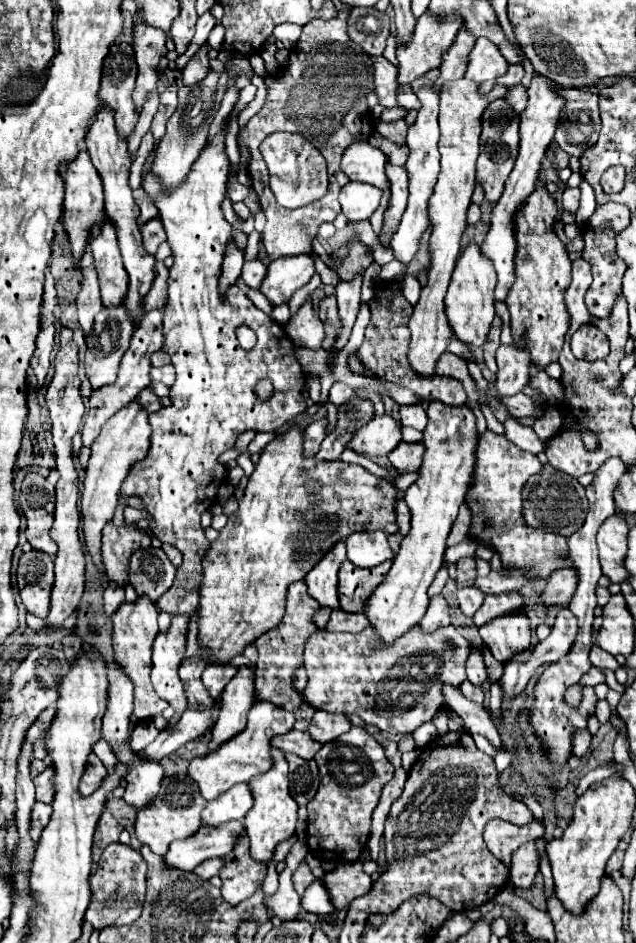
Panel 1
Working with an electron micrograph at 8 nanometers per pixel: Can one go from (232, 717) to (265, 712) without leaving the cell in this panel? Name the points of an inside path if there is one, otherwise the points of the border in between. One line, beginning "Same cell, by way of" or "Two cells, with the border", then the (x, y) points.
Two cells, with the border (210, 752), (216, 751), (216, 748), (221, 747), (228, 740), (233, 739), (233, 737), (240, 735), (244, 731), (247, 724), (247, 713), (256, 701)

